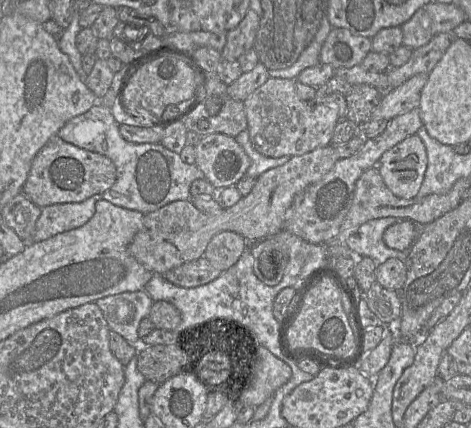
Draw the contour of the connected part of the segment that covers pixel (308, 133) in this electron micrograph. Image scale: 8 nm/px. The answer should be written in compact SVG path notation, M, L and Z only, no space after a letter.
M269 78L258 87L243 102L253 148L264 156L278 158L301 156L331 144L338 113L335 107L317 102L315 95L316 88L297 79Z

